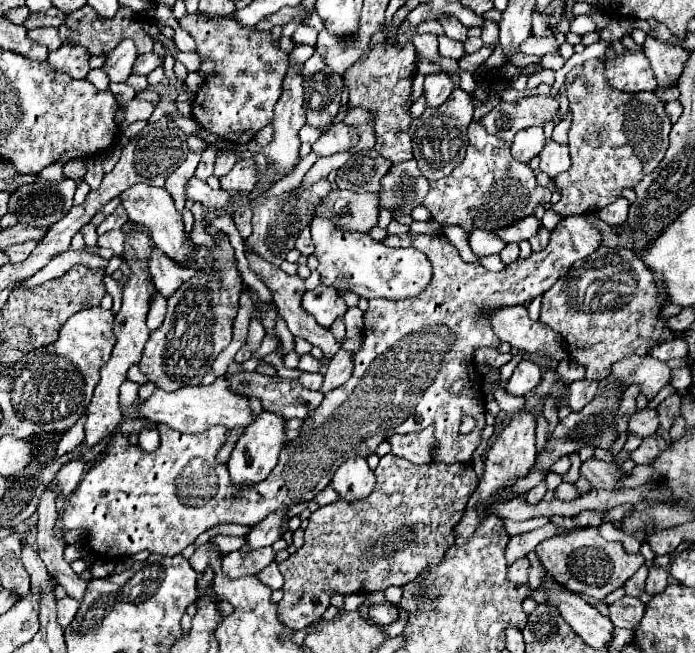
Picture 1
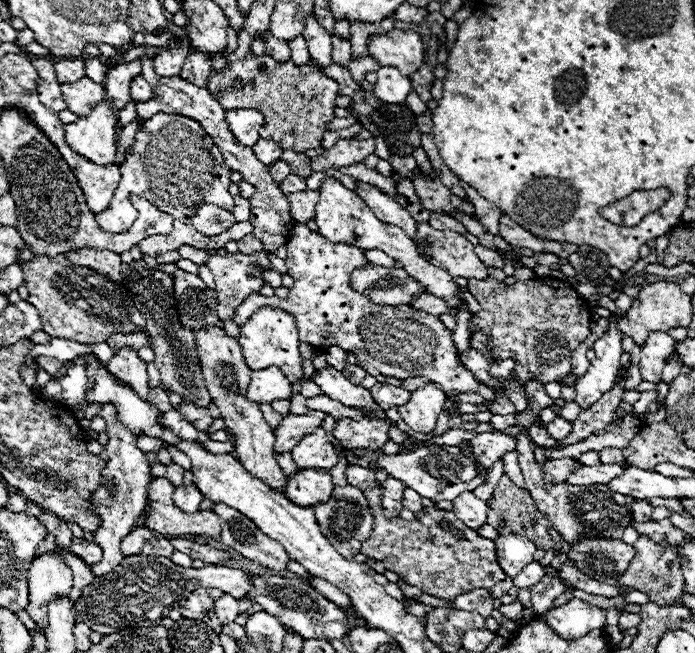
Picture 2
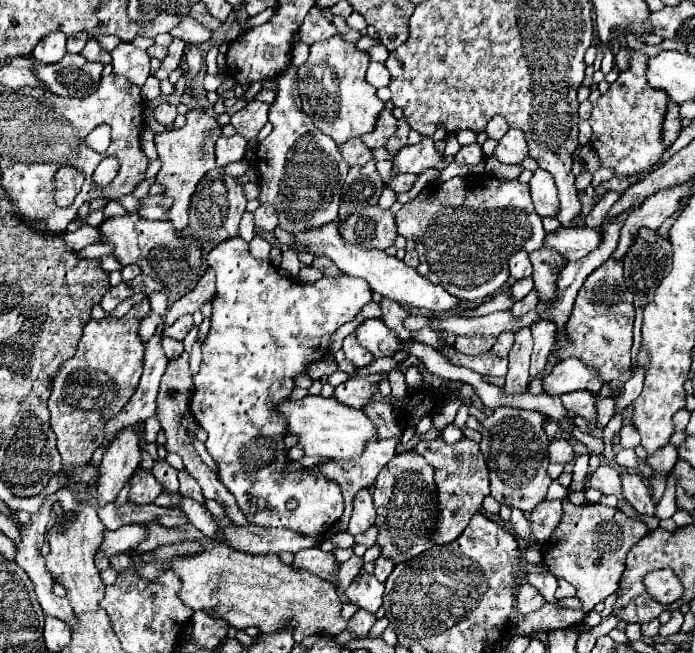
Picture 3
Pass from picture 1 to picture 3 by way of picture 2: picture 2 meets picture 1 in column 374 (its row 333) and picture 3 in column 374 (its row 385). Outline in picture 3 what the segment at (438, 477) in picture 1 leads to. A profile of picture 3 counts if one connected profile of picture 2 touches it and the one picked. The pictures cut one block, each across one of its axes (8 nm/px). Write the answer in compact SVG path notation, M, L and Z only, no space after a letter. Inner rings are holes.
M414 450L396 454L378 474L376 484L372 488L374 504L376 504L376 526L380 554L398 562L406 562L424 550L432 548L434 526L438 522L440 506L438 506L438 490L434 482L434 468L424 462L420 454Z

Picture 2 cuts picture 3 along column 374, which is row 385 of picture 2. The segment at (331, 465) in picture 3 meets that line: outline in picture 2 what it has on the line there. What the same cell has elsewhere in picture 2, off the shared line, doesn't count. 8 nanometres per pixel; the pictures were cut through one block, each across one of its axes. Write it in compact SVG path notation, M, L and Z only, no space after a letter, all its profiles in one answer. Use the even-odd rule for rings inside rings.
M300 222L294 224L286 248L288 274L294 278L294 286L290 288L288 298L267 297L259 292L250 294L234 310L234 322L238 326L244 326L248 316L256 308L262 308L262 304L274 304L278 308L286 308L286 312L294 312L294 318L298 320L300 342L314 348L340 346L346 352L354 352L358 358L358 366L364 368L370 376L382 374L398 380L424 376L438 384L448 396L476 392L490 402L496 398L490 388L482 388L474 380L474 376L460 364L460 358L452 344L452 334L436 316L414 310L412 306L374 304L368 296L352 290L352 272L368 264L360 248L350 244L334 244L318 232L310 232L308 226Z

